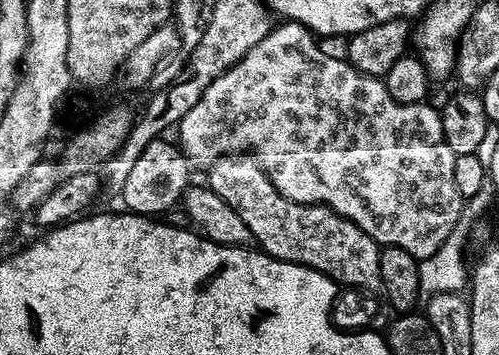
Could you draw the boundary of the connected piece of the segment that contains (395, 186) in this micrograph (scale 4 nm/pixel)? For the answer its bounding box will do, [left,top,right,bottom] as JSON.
[178,20,465,260]

